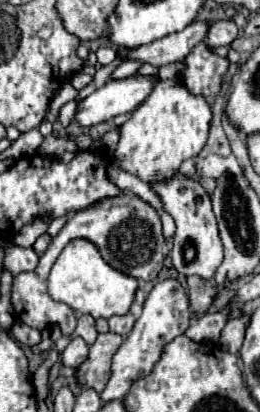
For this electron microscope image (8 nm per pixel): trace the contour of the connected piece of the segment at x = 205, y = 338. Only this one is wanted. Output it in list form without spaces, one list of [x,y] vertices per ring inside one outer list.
[[[227,311],[223,313],[205,313],[197,321],[191,323],[191,327],[185,331],[185,335],[195,343],[217,343],[221,329],[227,321]]]

